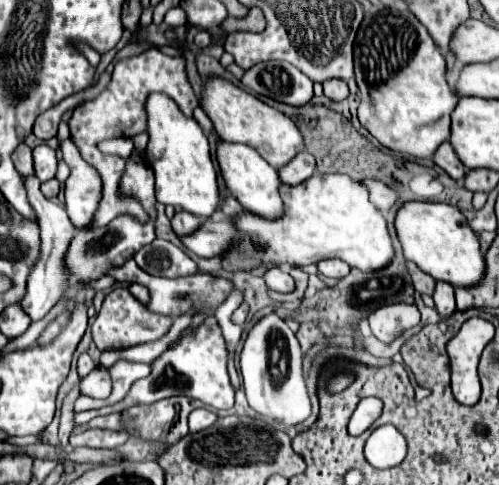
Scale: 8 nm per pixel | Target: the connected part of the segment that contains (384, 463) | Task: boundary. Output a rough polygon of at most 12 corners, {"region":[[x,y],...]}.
{"region":[[394,425],[366,441],[366,461],[388,469],[406,457],[408,445]]}

